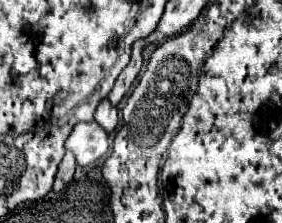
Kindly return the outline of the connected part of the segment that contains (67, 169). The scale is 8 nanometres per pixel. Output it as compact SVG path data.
M67 152L65 158L61 160L59 164L59 172L55 176L55 184L53 184L53 192L61 192L71 180L73 180L73 174L75 174L75 160L73 160L73 154Z

